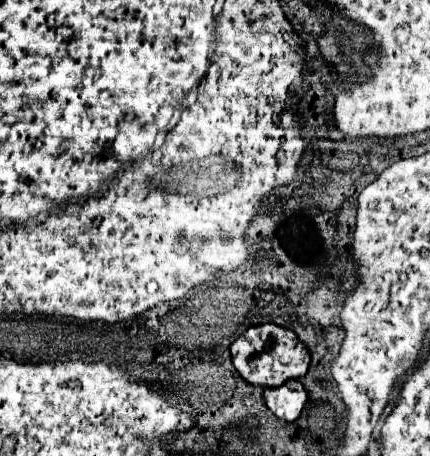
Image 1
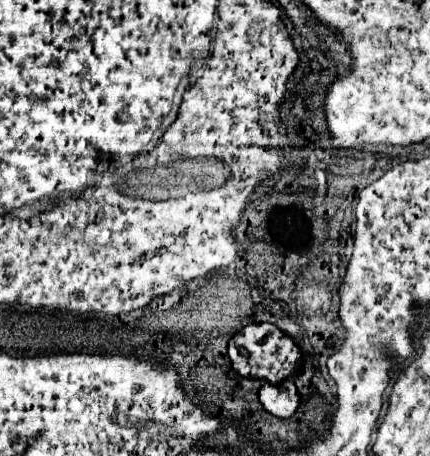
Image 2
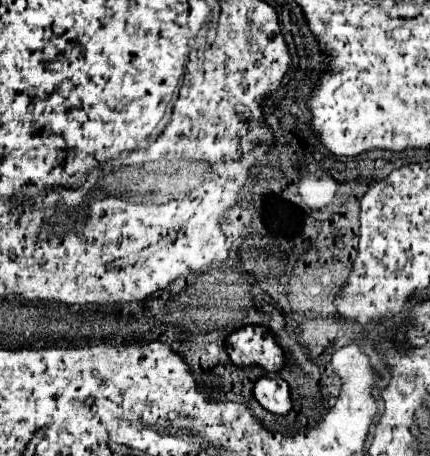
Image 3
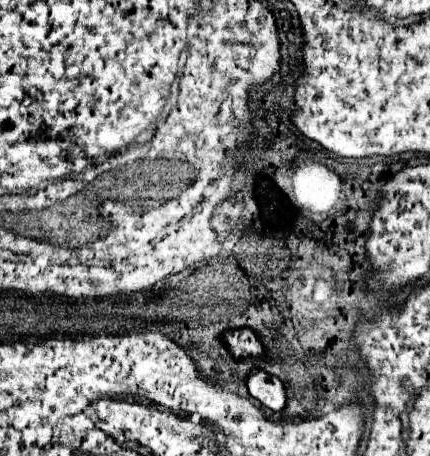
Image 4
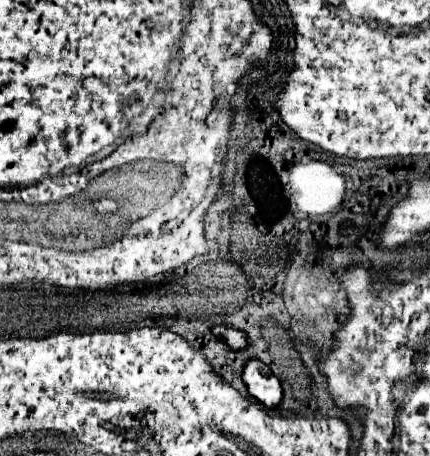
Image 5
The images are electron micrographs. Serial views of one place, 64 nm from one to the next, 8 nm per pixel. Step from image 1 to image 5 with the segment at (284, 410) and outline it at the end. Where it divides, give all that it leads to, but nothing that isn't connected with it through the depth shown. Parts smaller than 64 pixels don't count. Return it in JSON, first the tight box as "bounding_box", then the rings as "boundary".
{"bounding_box":[242,358,282,408],"boundary":[[[250,358],[244,366],[242,380],[248,386],[250,394],[268,408],[274,408],[282,400],[282,386],[280,380],[272,374],[272,370],[260,362],[258,358]]]}

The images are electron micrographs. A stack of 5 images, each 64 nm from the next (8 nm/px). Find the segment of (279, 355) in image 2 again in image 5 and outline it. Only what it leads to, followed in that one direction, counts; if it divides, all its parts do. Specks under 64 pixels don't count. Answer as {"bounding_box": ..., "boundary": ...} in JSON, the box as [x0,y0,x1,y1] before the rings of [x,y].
{"bounding_box":[212,326,246,350],"boundary":[[[214,326],[212,328],[214,336],[216,338],[222,338],[232,350],[242,350],[246,346],[246,334],[236,330],[236,328],[230,328],[230,326]]]}

